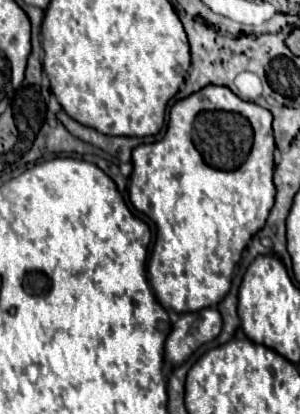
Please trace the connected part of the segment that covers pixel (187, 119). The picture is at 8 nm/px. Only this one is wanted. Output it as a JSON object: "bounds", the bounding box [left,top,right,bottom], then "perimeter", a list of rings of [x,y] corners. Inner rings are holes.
{"bounds":[129,86,277,312],"perimeter":[[[205,86],[203,90],[177,100],[169,112],[163,140],[155,144],[139,144],[133,150],[129,200],[157,226],[149,276],[163,308],[195,312],[207,306],[217,306],[229,292],[233,268],[251,236],[265,226],[277,194],[273,182],[273,152],[271,112],[255,102],[241,100],[227,86]]]}

